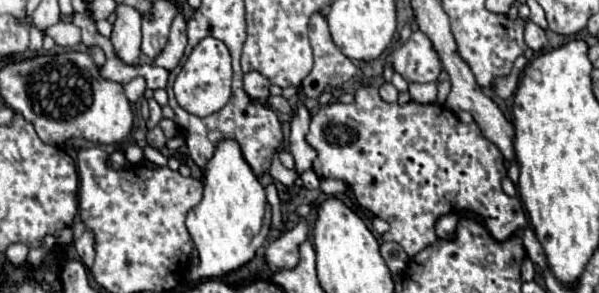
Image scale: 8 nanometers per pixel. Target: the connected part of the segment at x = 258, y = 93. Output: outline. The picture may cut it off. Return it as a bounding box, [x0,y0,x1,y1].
[243,71,269,103]

